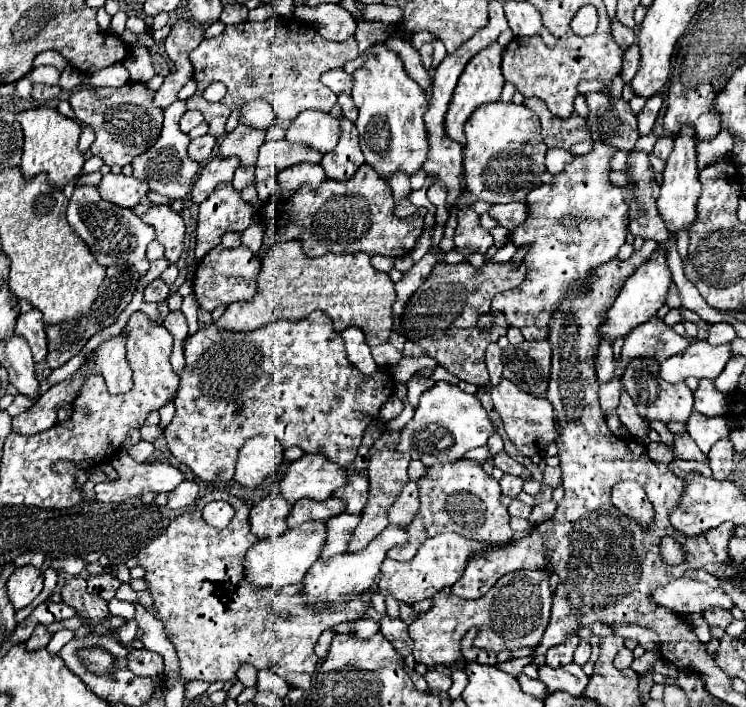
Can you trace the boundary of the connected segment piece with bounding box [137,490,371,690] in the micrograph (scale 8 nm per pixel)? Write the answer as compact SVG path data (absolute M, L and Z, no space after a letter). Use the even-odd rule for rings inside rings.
M217 490L199 498L193 510L171 520L163 536L155 538L139 552L139 566L147 570L145 580L153 592L153 602L159 620L177 648L181 660L181 678L187 680L233 680L241 664L251 664L257 670L275 670L289 686L307 690L319 656L313 652L317 638L327 628L361 618L371 602L363 596L343 598L339 602L305 606L301 600L303 582L285 588L259 588L245 580L245 552L259 540L249 528L251 506ZM227 500L235 508L231 524L223 530L209 526L201 518L205 504Z

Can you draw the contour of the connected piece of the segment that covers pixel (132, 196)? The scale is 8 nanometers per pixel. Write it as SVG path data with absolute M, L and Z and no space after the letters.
M105 174L99 182L99 194L117 206L123 208L133 208L139 204L141 196L149 190L147 182L141 182L133 176L123 176L123 174Z

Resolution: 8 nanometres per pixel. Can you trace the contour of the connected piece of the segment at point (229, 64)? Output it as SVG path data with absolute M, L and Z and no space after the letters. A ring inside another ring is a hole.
M271 16L265 22L241 22L235 26L225 26L223 34L215 36L215 38L207 38L201 42L199 48L195 48L191 52L191 64L193 64L193 78L197 82L197 92L187 98L187 108L189 110L199 110L205 120L209 122L209 134L215 138L221 138L225 134L225 122L229 118L229 114L233 110L237 110L241 104L263 98L269 104L273 104L275 112L277 112L277 124L285 124L283 128L287 128L287 124L291 124L303 110L323 110L329 112L337 100L337 96L327 90L321 84L321 74L331 70L331 68L341 68L347 60L355 60L357 58L357 40L347 38L343 42L327 42L321 34L315 34L315 30L303 26L299 20L287 20L287 18L279 18L275 22L275 16ZM211 82L223 82L227 86L227 96L221 102L207 102L205 98L201 98L201 92L211 84Z

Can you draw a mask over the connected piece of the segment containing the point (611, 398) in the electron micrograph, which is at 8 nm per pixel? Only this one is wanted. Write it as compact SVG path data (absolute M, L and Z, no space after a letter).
M611 380L611 382L607 382L607 384L601 384L599 402L601 402L603 412L609 412L609 410L615 410L615 408L617 408L621 390L623 390L623 384L621 384L619 380Z

